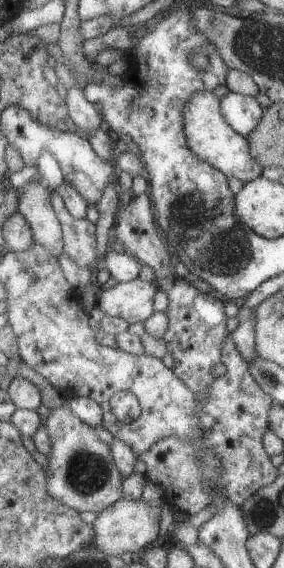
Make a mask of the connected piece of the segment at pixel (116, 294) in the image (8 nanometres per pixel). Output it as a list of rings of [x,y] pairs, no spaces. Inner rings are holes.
[[[135,277],[100,291],[95,298],[95,305],[104,315],[122,318],[128,324],[143,322],[155,311],[153,300],[156,290],[154,282]]]

